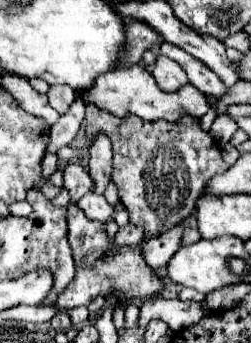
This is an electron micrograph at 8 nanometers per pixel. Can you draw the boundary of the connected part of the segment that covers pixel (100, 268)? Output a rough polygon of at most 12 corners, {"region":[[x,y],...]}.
{"region":[[68,205],[76,275],[70,311],[114,291],[124,305],[162,291],[142,245],[114,249],[104,225]]}

